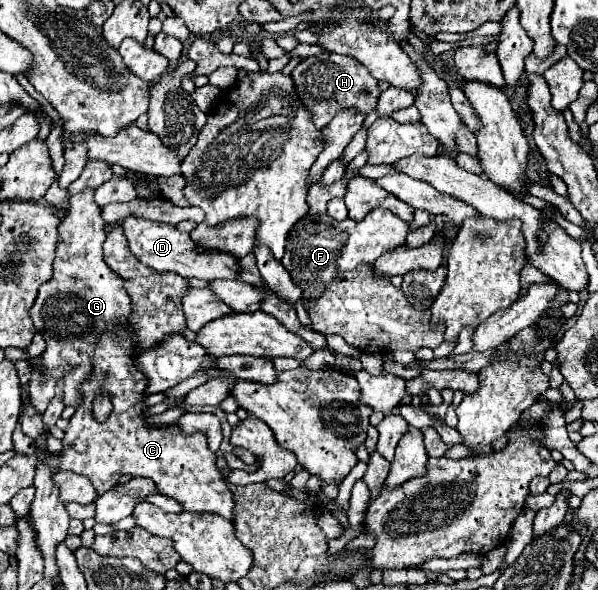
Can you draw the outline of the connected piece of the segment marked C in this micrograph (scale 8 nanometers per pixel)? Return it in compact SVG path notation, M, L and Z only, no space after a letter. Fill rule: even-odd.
M118 222L108 230L106 242L102 244L102 248L104 248L104 262L110 266L112 272L116 272L124 280L126 292L132 300L132 312L130 312L130 318L128 318L128 328L118 324L116 330L104 332L100 336L100 340L96 344L96 350L94 350L94 358L92 358L92 362L94 362L92 364L92 374L86 382L82 382L82 386L78 390L80 396L82 396L82 402L76 408L76 414L70 418L70 424L66 428L64 454L62 456L48 456L46 462L54 470L70 470L70 472L88 476L98 494L104 494L106 490L114 488L124 474L126 476L150 478L156 484L158 494L176 500L184 510L188 510L188 512L214 512L214 514L220 514L220 516L232 520L234 498L230 496L230 490L228 490L220 470L216 468L216 456L208 450L206 434L202 434L202 432L184 434L178 428L178 424L150 426L150 422L146 418L146 410L150 406L144 402L146 380L148 378L136 368L136 356L138 354L162 344L168 336L182 334L186 330L186 320L184 320L184 312L182 312L182 296L186 294L186 290L190 286L184 278L178 278L178 274L158 274L158 272L150 270L148 266L142 266L142 262L138 262L134 258L134 254L130 252L126 236L122 232L122 226ZM104 372L106 372L106 378L108 378L106 380L106 390L110 390L110 396L114 396L114 412L110 414L110 418L104 424L98 424L90 416L90 402L94 400L94 390L98 390L98 386L102 386L102 374Z

